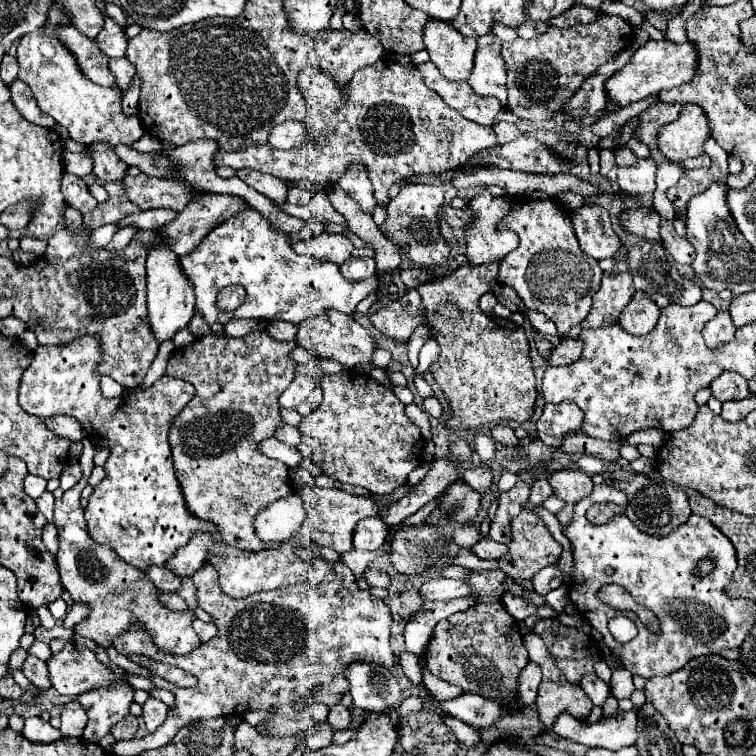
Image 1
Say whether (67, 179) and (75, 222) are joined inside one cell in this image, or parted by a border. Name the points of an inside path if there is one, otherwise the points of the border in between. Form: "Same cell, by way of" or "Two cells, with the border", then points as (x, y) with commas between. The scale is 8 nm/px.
Two cells, with the border (67, 203), (70, 206), (76, 208), (77, 211), (80, 211), (83, 215)

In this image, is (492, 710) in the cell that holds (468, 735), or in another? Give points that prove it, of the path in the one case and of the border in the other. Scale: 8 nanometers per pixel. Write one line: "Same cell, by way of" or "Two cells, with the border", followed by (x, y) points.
Two cells, with the border (444, 716), (450, 715), (454, 718), (458, 718), (458, 720), (462, 720), (462, 722), (465, 722), (466, 724), (476, 728), (479, 731)

